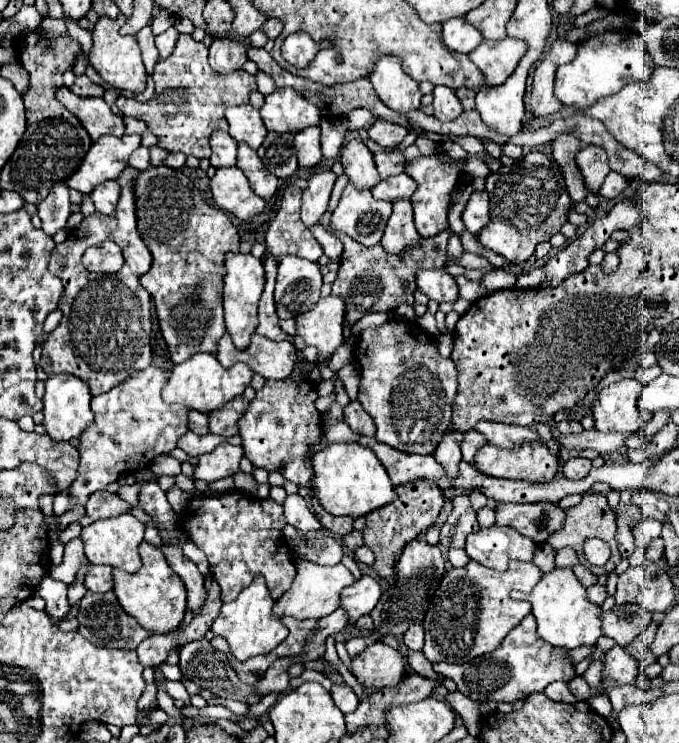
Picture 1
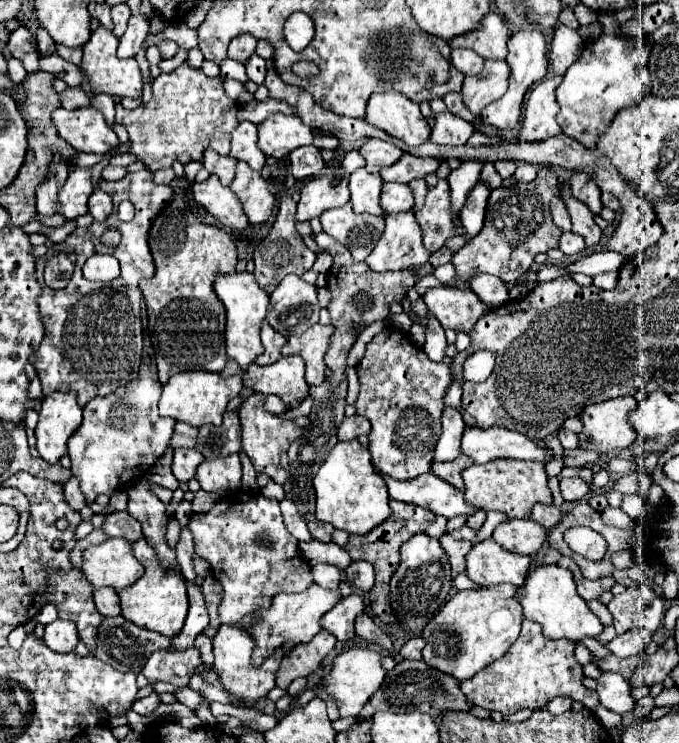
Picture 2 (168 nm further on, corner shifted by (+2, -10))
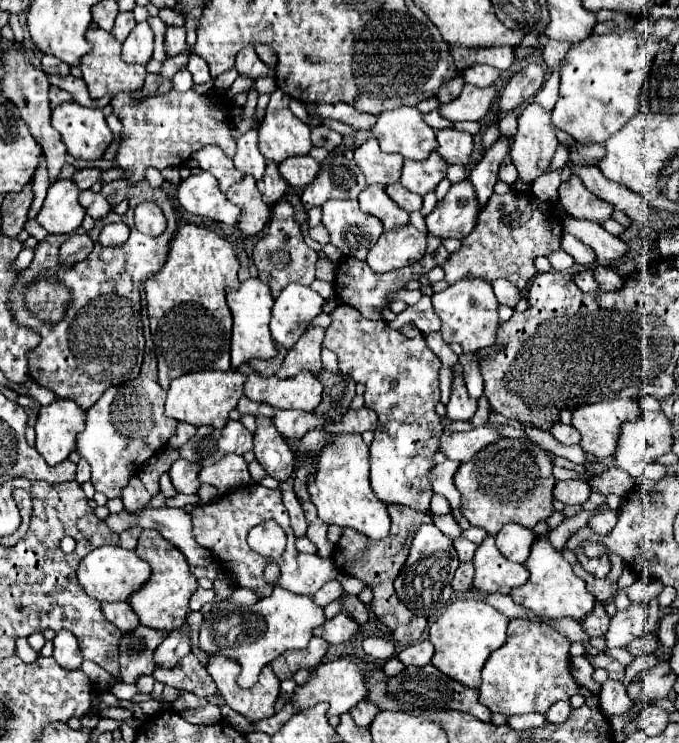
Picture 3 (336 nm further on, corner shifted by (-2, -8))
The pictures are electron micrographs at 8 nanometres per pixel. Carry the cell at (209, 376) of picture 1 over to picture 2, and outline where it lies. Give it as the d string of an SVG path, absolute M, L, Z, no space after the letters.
M186 371L170 377L170 381L162 389L160 397L160 415L170 417L192 427L200 427L204 423L222 425L222 415L230 399L234 399L242 391L242 379L234 377L220 377L218 373L208 371Z

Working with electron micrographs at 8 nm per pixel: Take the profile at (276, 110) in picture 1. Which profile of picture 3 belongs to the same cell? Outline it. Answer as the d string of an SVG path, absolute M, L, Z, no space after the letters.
M292 111L290 117L264 117L258 133L262 155L276 163L294 155L306 155L312 149L310 127L292 115Z

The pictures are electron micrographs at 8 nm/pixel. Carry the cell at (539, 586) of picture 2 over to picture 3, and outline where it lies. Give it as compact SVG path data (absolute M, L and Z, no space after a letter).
M538 537L534 541L532 553L526 559L524 565L530 571L530 579L522 587L516 587L510 593L510 597L514 599L514 603L526 607L536 617L542 617L546 621L570 617L570 619L574 619L574 621L580 623L580 621L584 621L592 613L596 599L586 591L584 581L578 575L574 575L572 565L562 557L562 553L558 553L550 545L550 541L546 537Z

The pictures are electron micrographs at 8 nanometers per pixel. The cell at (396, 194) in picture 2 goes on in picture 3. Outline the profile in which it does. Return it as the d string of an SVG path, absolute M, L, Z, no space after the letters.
M400 183L388 185L388 187L386 187L386 193L388 193L388 197L390 197L394 203L398 203L398 205L400 205L404 211L408 211L408 213L422 209L422 197L410 193L410 191L404 189Z

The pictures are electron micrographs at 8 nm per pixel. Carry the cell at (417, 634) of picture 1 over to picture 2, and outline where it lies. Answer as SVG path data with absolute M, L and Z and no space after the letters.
M414 637L410 641L406 641L406 645L398 651L402 655L402 659L422 659L422 649L426 647L426 641L422 637Z

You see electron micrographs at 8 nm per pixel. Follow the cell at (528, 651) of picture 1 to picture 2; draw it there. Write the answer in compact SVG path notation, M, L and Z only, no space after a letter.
M524 619L520 637L508 649L508 653L478 671L470 681L462 683L462 693L474 703L488 711L512 715L520 709L544 709L548 701L558 695L580 701L586 709L594 711L598 705L598 693L582 685L582 665L574 657L576 643L570 639L546 639L538 623Z

